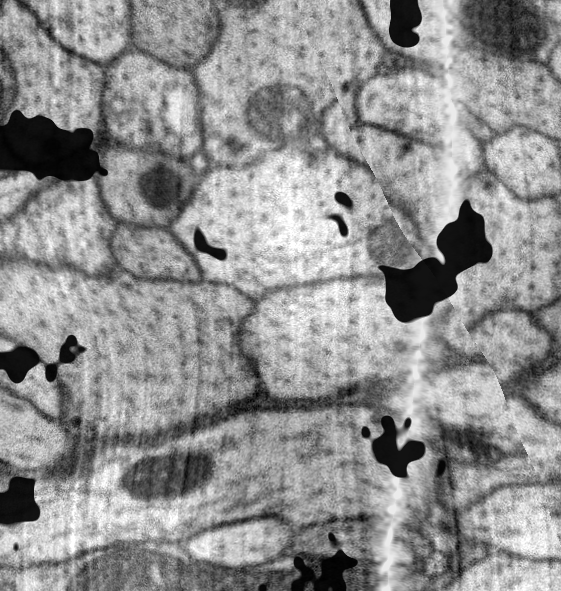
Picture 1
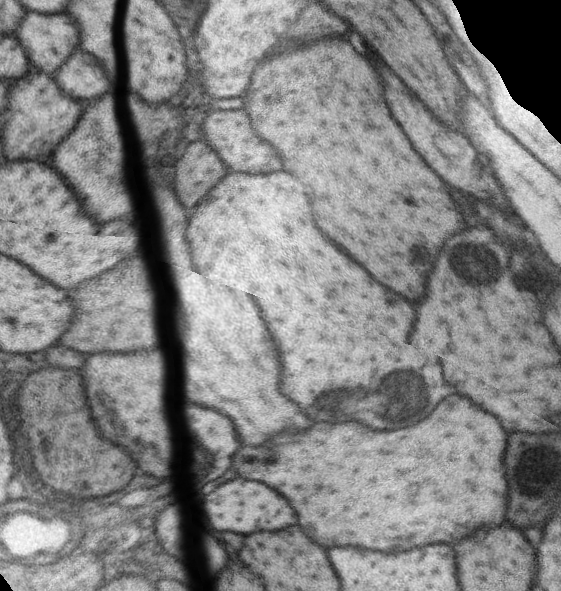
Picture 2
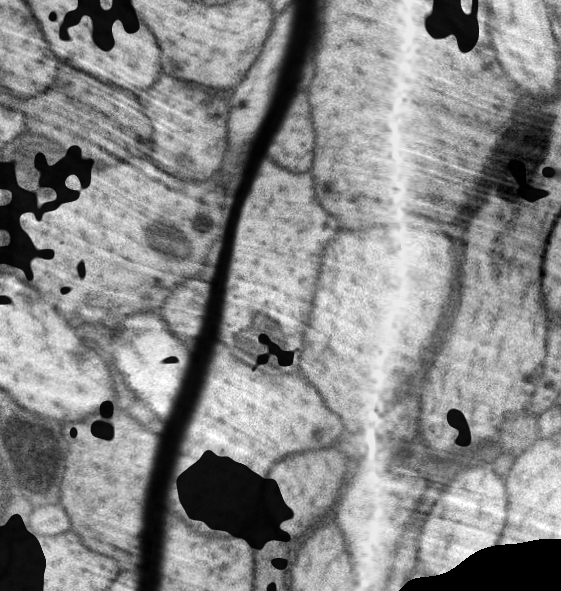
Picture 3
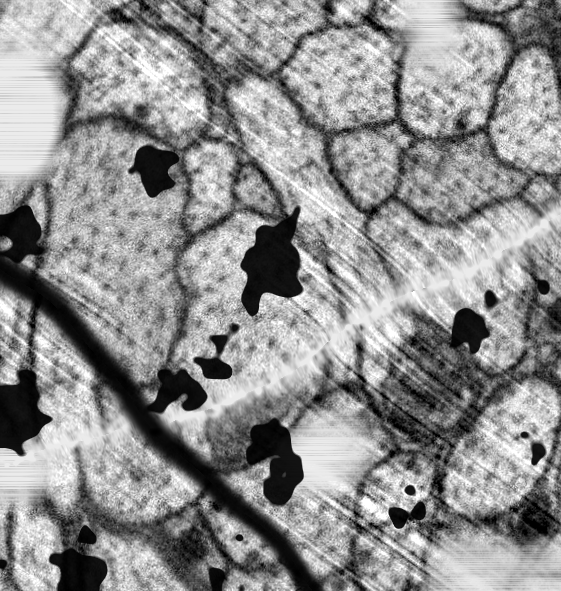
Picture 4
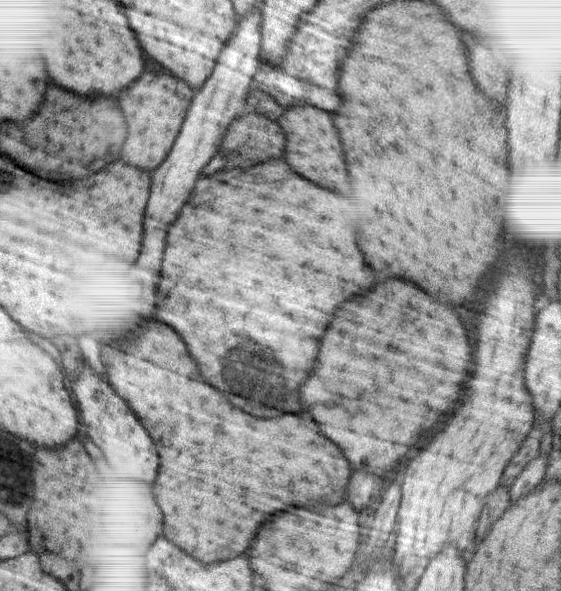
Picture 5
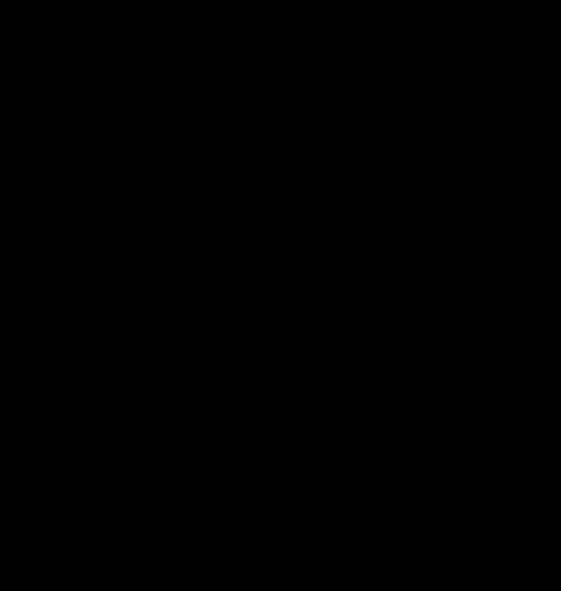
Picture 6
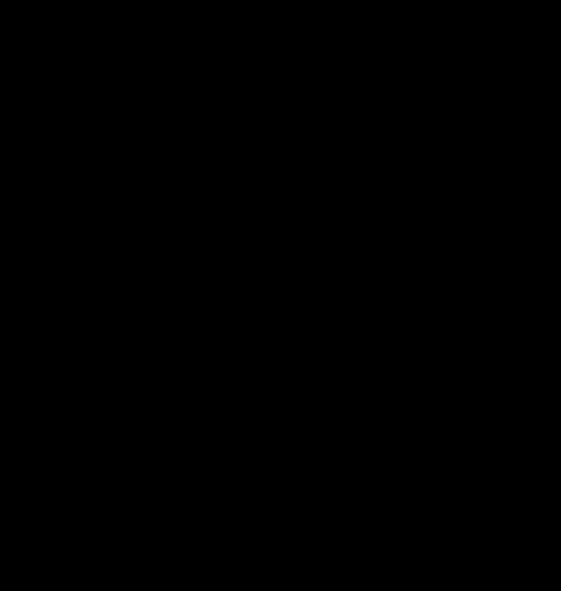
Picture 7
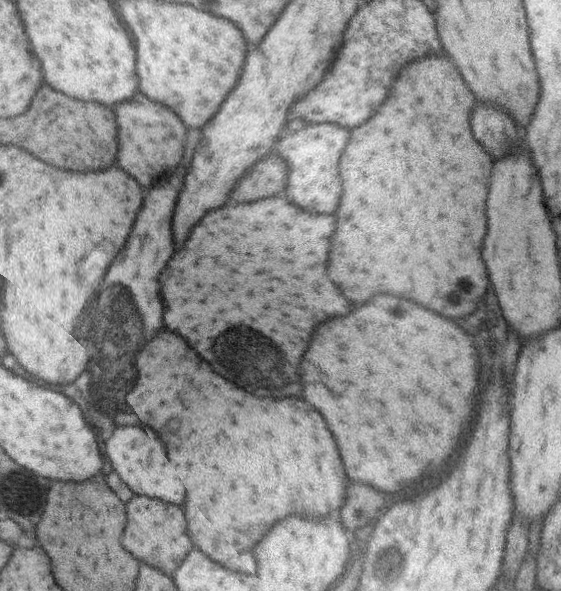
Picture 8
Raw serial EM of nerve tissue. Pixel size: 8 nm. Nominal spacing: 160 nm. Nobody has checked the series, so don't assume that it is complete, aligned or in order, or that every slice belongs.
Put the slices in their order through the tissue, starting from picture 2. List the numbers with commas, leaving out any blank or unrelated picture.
2, 4, 8, 5, 3, 1

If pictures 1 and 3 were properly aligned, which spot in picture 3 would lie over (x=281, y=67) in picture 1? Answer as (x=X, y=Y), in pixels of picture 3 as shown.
(x=116, y=223)

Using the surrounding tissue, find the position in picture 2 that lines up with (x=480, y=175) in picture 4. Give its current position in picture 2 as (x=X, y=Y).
(x=86, y=314)

